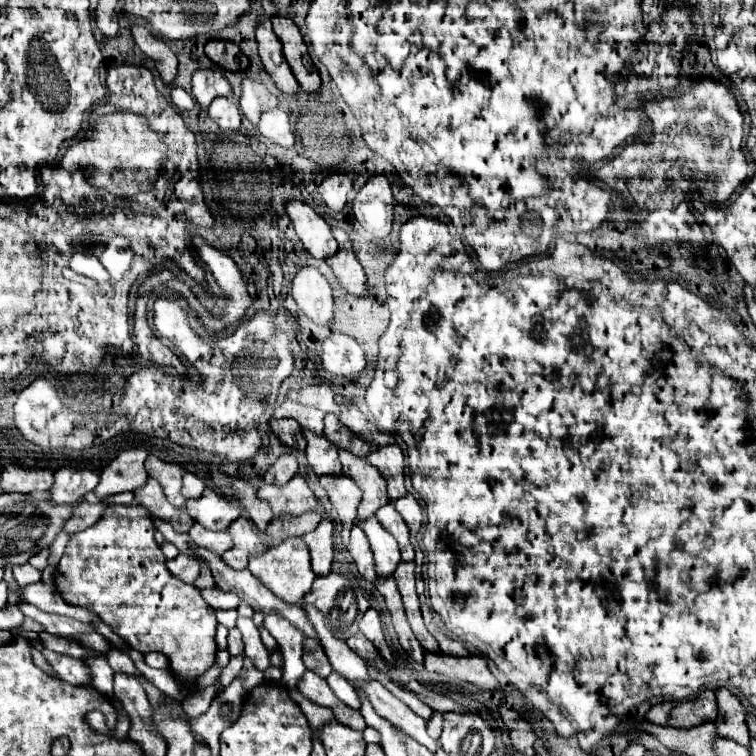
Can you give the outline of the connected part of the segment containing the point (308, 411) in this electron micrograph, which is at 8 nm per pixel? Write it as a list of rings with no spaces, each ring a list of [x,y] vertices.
[[[287,398],[282,407],[284,408],[285,414],[296,419],[301,427],[311,429],[311,431],[315,431],[317,435],[321,435],[321,419],[324,420],[327,413],[313,407],[303,406],[298,402],[298,399],[292,401],[292,399]]]

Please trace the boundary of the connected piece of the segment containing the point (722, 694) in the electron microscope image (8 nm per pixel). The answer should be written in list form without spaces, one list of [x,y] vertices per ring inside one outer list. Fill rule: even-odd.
[[[725,687],[717,689],[717,705],[719,717],[715,721],[717,733],[721,737],[729,737],[739,745],[749,745],[749,729],[747,729],[747,711],[741,701]]]

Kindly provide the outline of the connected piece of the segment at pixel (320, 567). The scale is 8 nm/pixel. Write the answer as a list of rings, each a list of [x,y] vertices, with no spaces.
[[[323,517],[311,533],[303,535],[311,551],[311,567],[317,575],[327,575],[333,563],[333,521]]]

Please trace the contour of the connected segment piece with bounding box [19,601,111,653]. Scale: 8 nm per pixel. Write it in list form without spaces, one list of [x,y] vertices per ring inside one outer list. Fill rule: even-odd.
[[[25,601],[19,603],[19,609],[23,611],[25,617],[31,617],[31,619],[39,621],[45,627],[47,633],[53,633],[53,635],[59,635],[59,637],[67,637],[67,639],[75,639],[83,647],[99,649],[101,653],[107,653],[109,647],[111,647],[111,643],[103,635],[99,635],[93,629],[93,625],[75,621],[75,619],[69,619],[69,617],[45,613],[45,611],[41,611],[41,609],[25,603]]]

